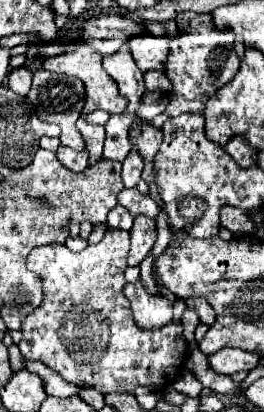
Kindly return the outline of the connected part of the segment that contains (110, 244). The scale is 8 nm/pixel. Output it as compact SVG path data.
M108 229L108 231L104 233L104 239L102 239L98 245L86 247L86 249L80 251L80 253L72 253L72 251L68 251L64 245L44 245L44 247L32 249L32 253L28 255L28 269L32 269L36 275L40 275L40 279L44 279L44 281L42 281L44 299L42 299L42 303L38 305L38 309L34 309L34 311L24 319L24 323L22 323L22 333L24 333L24 337L22 337L22 341L18 343L18 349L20 349L20 353L22 353L26 359L30 359L30 361L40 361L40 363L44 363L46 367L50 367L52 371L56 371L56 373L58 373L62 379L66 379L68 383L74 383L76 387L94 387L94 389L100 391L102 395L108 395L108 393L134 393L138 387L148 387L148 389L152 389L152 391L162 391L162 389L168 387L168 383L174 381L176 373L178 373L178 371L182 369L182 365L184 365L186 351L188 351L186 341L184 341L184 337L182 337L182 323L174 323L174 321L172 321L172 323L168 323L166 327L154 329L154 331L142 331L140 327L136 327L136 323L134 323L134 319L132 319L132 315L130 315L130 303L128 303L128 299L126 299L124 293L122 293L122 287L124 287L124 269L128 267L128 263L126 263L128 249L130 249L130 235L124 233L122 229Z

